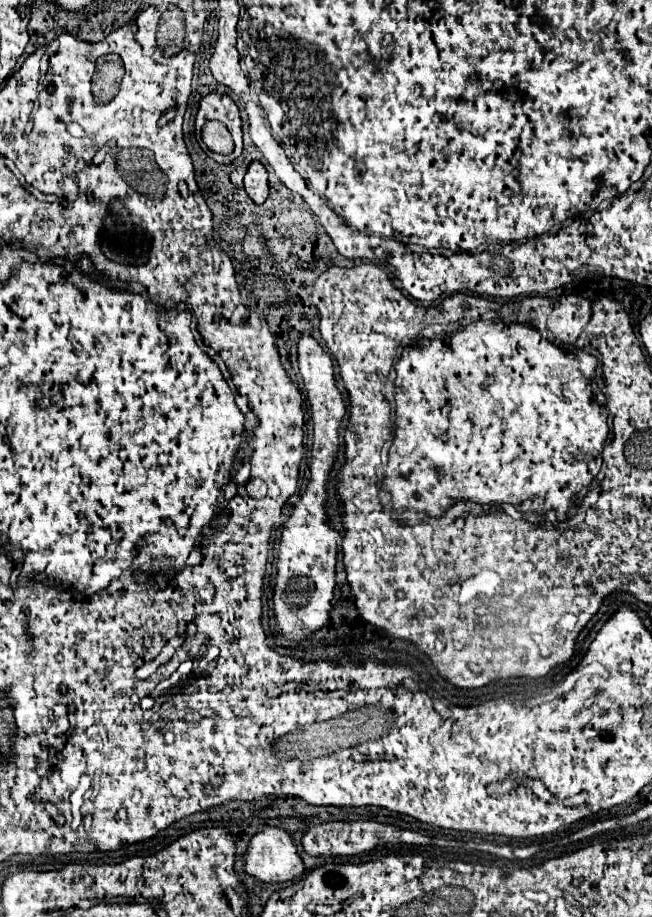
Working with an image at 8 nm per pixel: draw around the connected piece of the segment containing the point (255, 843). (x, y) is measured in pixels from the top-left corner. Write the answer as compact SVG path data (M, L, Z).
M265 826L251 838L245 854L245 872L263 882L289 882L305 870L293 836L275 826Z

